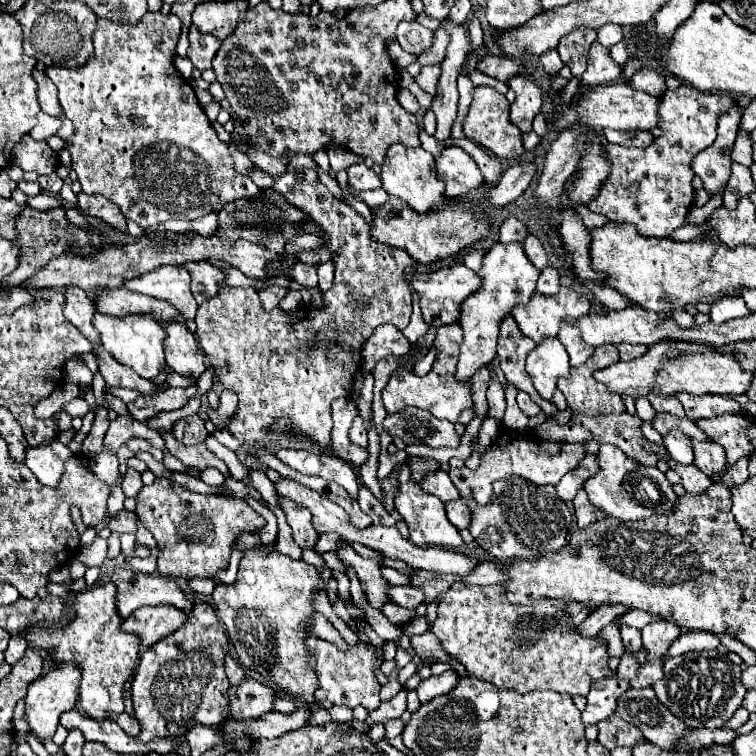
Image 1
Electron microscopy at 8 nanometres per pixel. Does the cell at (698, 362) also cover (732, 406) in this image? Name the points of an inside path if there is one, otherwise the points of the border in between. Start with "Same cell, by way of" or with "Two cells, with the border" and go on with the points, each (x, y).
Two cells, with the border (677, 395), (679, 392), (689, 392), (689, 394), (699, 396), (710, 394), (734, 397)

